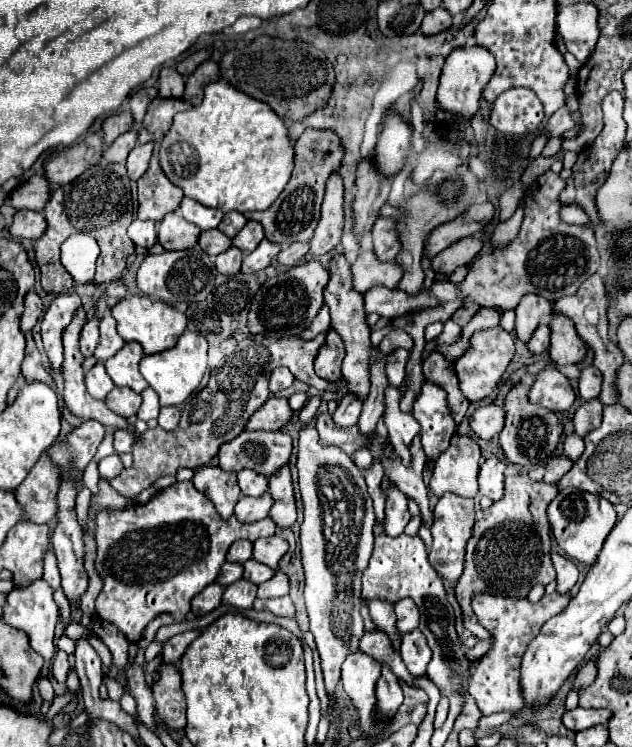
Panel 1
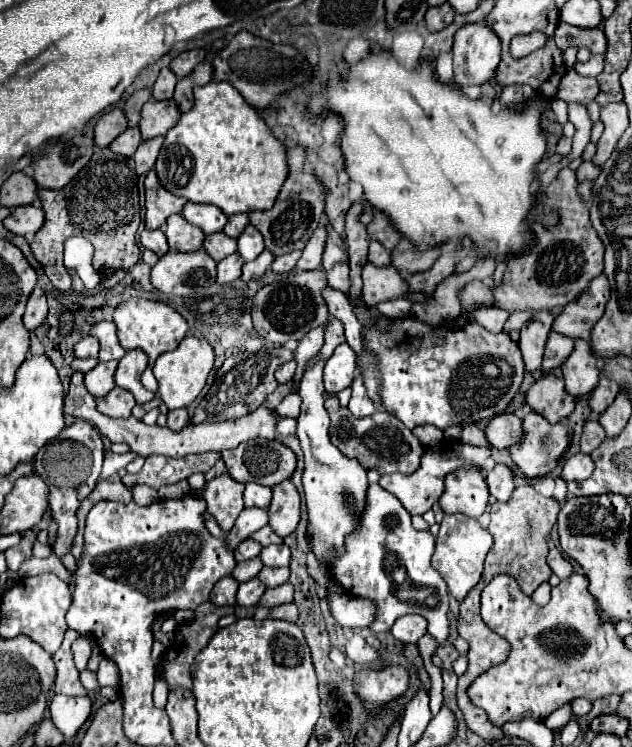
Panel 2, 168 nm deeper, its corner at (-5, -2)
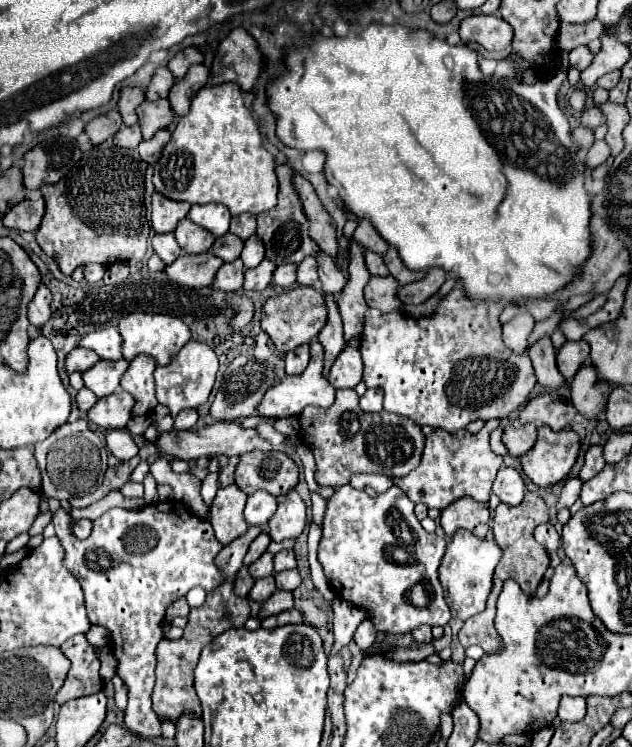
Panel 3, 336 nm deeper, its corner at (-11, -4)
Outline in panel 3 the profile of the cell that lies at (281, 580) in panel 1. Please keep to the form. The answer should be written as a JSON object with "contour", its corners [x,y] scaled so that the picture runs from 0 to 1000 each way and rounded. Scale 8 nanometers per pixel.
{"contour":[[[438,790],[435,795],[429,795],[429,801],[422,806],[416,806],[416,811],[410,817],[410,827],[422,827],[429,822],[441,822],[441,819],[460,817],[460,814],[464,814],[464,795]]]}

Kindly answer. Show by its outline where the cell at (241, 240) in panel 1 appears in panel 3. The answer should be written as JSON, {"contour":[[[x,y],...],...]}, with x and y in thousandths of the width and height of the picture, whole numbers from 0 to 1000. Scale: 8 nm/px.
{"contour":[[[400,313],[397,319],[388,321],[388,332],[381,337],[381,348],[388,351],[388,359],[403,359],[413,353],[413,348],[419,345],[419,329],[416,329],[416,321]]]}

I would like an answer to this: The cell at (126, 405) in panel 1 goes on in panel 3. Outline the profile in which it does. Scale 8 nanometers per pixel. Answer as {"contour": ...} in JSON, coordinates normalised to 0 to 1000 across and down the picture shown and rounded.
{"contour":[[[185,522],[169,533],[153,535],[153,541],[141,549],[138,557],[144,565],[166,576],[188,576],[198,573],[201,565],[207,562],[207,549],[210,549],[207,527]]]}

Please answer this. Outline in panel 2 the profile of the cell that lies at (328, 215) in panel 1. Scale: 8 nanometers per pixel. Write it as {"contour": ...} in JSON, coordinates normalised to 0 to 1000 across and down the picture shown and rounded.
{"contour":[[[505,303],[502,311],[489,319],[486,329],[479,332],[479,340],[470,351],[470,361],[502,361],[508,359],[508,337],[514,332],[514,303]]]}

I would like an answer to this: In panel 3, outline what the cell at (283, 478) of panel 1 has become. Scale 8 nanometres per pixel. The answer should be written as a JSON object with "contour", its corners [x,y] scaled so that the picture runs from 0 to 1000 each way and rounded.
{"contour":[[[460,656],[441,664],[438,675],[438,685],[422,701],[429,723],[445,726],[451,720],[470,720],[483,707],[483,672],[467,656]]]}

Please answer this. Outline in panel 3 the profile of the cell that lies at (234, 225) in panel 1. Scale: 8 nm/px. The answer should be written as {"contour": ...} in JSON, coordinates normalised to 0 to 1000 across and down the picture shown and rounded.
{"contour":[[[384,286],[384,289],[372,289],[366,295],[366,313],[378,316],[381,321],[391,321],[397,313],[403,313],[403,289],[400,286]]]}

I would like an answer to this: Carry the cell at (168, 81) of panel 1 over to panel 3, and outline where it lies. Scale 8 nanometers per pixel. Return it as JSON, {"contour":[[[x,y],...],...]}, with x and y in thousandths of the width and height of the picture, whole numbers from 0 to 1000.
{"contour":[[[252,88],[245,94],[245,102],[239,107],[239,112],[233,115],[229,126],[233,126],[233,134],[252,134],[252,131],[264,131],[271,115],[277,112],[277,104],[274,99],[267,96],[264,88]]]}

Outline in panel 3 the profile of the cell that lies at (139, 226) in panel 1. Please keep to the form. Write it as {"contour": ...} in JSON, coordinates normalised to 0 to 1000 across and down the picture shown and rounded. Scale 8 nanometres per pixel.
{"contour":[[[245,313],[245,316],[239,319],[239,324],[242,324],[245,340],[248,340],[261,353],[277,351],[277,348],[283,345],[283,340],[286,340],[286,332],[283,332],[283,327],[280,327],[280,321],[277,321],[274,313]]]}

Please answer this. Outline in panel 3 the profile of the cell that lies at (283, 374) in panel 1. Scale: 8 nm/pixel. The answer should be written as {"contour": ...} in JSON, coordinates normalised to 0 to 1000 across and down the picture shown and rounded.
{"contour":[[[489,461],[470,463],[467,469],[460,469],[460,474],[451,474],[451,498],[457,503],[476,501],[489,487]]]}

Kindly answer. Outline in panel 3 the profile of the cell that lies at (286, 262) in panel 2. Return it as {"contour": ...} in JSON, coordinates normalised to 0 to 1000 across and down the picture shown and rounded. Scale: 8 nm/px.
{"contour":[[[445,353],[432,364],[432,378],[441,380],[441,383],[448,383],[448,386],[460,386],[470,378],[467,375],[470,372],[467,364],[470,364],[470,356],[467,353]]]}

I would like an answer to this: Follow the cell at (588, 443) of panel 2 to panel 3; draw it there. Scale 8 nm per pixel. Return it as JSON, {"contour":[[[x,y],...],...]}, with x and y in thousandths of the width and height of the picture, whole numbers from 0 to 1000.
{"contour":[[[938,594],[932,597],[932,602],[926,605],[926,621],[919,627],[919,643],[932,643],[938,637],[945,637],[951,629],[957,627],[957,613],[954,613],[954,597],[951,594]]]}

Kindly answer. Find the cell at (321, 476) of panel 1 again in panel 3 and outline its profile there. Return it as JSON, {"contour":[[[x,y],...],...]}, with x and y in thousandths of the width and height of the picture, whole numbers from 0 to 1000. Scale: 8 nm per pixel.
{"contour":[[[514,394],[514,404],[517,404],[517,415],[521,415],[521,426],[514,439],[505,444],[505,458],[514,466],[514,493],[511,493],[511,503],[521,503],[521,493],[527,490],[533,474],[546,466],[546,455],[543,455],[543,434],[536,426],[536,415],[530,407],[530,396],[517,396]]]}

